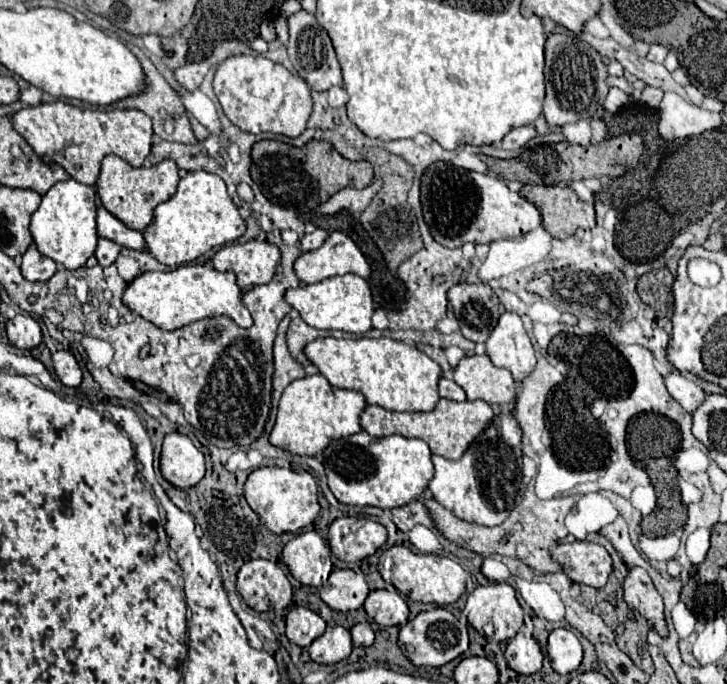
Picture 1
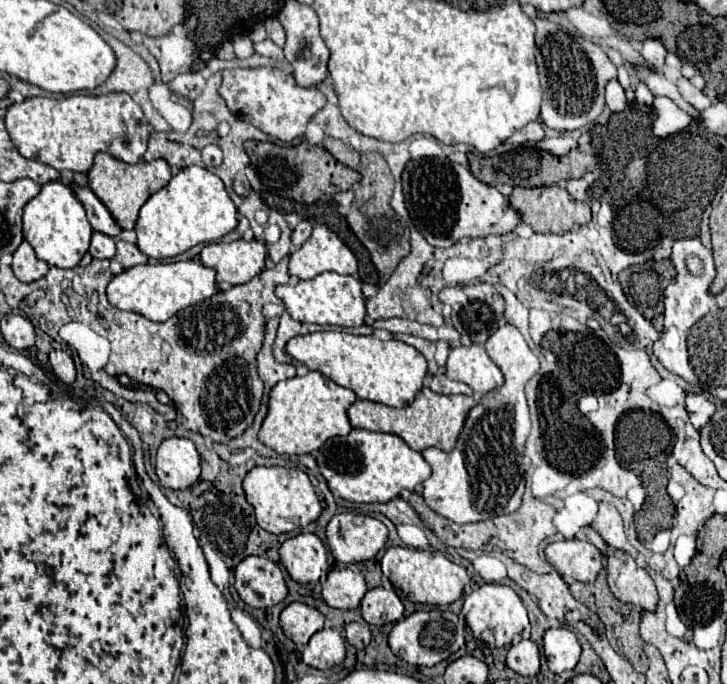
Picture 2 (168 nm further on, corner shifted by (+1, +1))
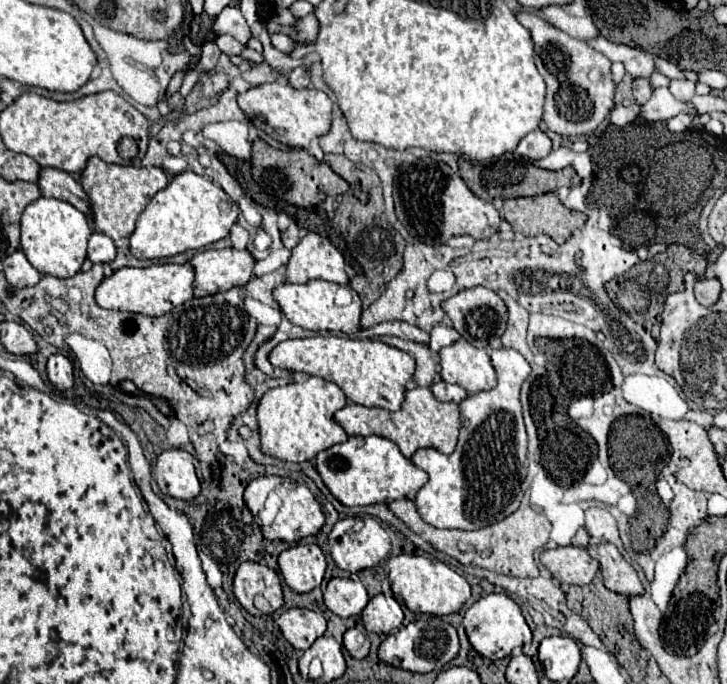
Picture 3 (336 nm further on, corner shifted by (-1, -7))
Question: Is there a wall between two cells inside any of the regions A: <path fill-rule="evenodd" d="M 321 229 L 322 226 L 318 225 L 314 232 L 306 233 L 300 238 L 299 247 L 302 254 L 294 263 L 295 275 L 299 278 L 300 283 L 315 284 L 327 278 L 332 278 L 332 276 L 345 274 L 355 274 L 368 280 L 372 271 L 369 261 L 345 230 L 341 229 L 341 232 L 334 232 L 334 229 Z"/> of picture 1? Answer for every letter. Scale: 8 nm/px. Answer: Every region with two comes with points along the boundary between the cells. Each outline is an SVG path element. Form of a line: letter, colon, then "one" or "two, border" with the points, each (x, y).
A: two, border (330, 230), (319, 247), (302, 252)

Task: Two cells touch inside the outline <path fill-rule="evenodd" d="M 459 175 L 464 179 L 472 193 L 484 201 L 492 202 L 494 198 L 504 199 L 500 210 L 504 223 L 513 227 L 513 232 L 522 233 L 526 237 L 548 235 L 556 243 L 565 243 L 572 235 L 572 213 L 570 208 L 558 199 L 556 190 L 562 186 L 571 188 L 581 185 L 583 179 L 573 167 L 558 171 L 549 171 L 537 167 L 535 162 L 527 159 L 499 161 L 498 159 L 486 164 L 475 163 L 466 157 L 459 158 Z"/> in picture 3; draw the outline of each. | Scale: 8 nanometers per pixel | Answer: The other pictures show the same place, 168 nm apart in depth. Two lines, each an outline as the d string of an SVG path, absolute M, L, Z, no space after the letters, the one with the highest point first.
M466 157L459 158L459 175L464 179L472 193L484 201L492 202L494 198L500 197L504 200L511 198L538 196L543 193L556 192L562 186L571 188L581 185L583 179L573 167L566 167L558 171L549 171L537 167L535 162L527 159L499 161L498 159L486 164L475 163Z
M555 192L543 193L538 196L511 198L503 201L504 206L500 210L504 223L513 227L513 232L522 233L526 237L534 237L534 235L548 235L554 239L556 243L565 243L568 237L572 235L572 213L570 208L563 205L558 199Z

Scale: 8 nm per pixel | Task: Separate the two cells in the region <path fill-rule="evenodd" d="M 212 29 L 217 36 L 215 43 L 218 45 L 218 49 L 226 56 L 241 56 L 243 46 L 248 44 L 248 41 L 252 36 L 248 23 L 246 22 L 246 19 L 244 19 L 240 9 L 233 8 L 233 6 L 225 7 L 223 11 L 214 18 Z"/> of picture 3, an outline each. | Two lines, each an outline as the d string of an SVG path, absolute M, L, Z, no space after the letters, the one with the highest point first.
M228 6L223 9L217 17L214 18L212 29L216 36L229 34L236 38L240 44L246 46L250 40L252 33L250 33L248 23L242 15L239 8Z
M219 35L215 39L215 43L218 45L218 49L226 56L241 56L243 44L240 44L232 35Z

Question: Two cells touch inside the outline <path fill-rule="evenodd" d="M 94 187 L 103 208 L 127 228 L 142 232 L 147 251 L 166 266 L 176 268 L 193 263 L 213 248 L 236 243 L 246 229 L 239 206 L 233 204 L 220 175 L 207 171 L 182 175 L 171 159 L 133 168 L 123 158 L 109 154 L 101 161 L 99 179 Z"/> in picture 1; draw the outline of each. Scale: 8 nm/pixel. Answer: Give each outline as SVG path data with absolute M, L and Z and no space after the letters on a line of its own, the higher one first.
M109 154L101 161L99 179L94 187L96 187L97 196L99 196L105 210L121 220L127 228L143 232L151 224L155 208L173 198L181 176L182 173L177 167L177 163L171 159L133 168L123 158Z
M207 171L183 174L173 198L155 208L151 224L142 232L147 251L161 264L176 268L193 263L213 248L236 243L245 232L246 221L231 197L220 175Z

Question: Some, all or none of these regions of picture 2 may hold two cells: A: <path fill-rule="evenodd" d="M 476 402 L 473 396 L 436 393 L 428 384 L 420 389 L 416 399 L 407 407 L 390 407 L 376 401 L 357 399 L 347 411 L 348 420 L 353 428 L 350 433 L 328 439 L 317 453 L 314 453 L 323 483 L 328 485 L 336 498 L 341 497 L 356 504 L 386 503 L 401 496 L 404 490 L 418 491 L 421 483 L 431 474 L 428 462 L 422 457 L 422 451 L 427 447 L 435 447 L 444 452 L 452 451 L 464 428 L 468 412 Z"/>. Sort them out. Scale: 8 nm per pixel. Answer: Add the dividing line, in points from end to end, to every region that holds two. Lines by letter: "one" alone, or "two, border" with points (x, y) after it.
A: two, border (353, 428), (367, 428), (369, 430), (397, 434), (411, 448), (421, 452)

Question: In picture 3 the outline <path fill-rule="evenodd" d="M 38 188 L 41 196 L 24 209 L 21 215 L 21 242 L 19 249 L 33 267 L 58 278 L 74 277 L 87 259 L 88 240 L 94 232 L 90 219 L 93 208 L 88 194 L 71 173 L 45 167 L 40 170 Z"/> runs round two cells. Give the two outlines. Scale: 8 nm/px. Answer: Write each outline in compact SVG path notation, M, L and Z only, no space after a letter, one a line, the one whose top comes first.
M45 167L40 170L37 184L41 196L62 199L76 207L86 217L93 218L93 208L88 194L80 182L73 179L71 173L53 169L53 167Z
M40 196L24 209L20 220L21 242L19 249L33 267L42 273L58 278L74 277L87 259L88 240L94 232L90 218L62 199Z

